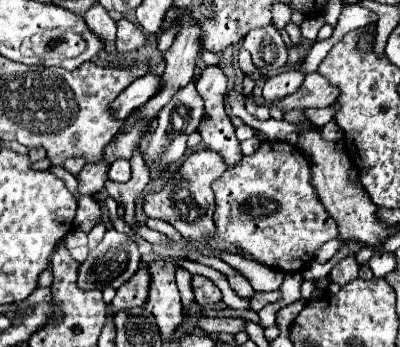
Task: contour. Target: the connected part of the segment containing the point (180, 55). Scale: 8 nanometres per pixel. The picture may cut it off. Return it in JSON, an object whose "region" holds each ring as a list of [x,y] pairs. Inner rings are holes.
{"region":[[[197,24],[187,26],[181,30],[181,36],[173,42],[173,46],[165,54],[167,68],[163,72],[163,88],[153,100],[149,100],[145,106],[139,108],[139,116],[143,120],[149,120],[151,116],[159,114],[159,110],[165,106],[165,102],[171,100],[171,96],[183,88],[187,82],[191,82],[195,64],[197,64],[199,48],[197,48]]]}

